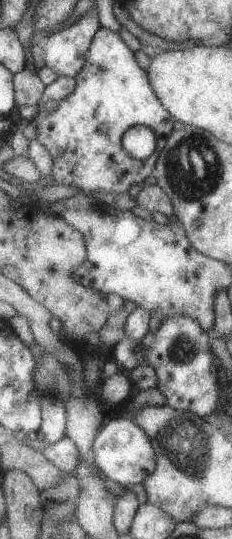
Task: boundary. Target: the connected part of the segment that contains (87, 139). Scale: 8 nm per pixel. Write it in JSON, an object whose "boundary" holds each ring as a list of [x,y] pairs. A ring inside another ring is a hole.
{"boundary":[[[102,28],[96,34],[86,67],[77,77],[77,82],[76,93],[62,101],[58,110],[48,111],[42,108],[39,116],[30,124],[39,129],[39,140],[54,156],[54,173],[59,185],[79,187],[86,192],[128,193],[134,184],[142,184],[146,178],[155,175],[162,150],[166,147],[170,134],[173,134],[176,120],[158,97],[149,72],[140,66],[135,51],[127,44],[122,33]],[[138,125],[152,128],[159,139],[158,151],[147,160],[132,157],[124,147],[124,136]]]}

